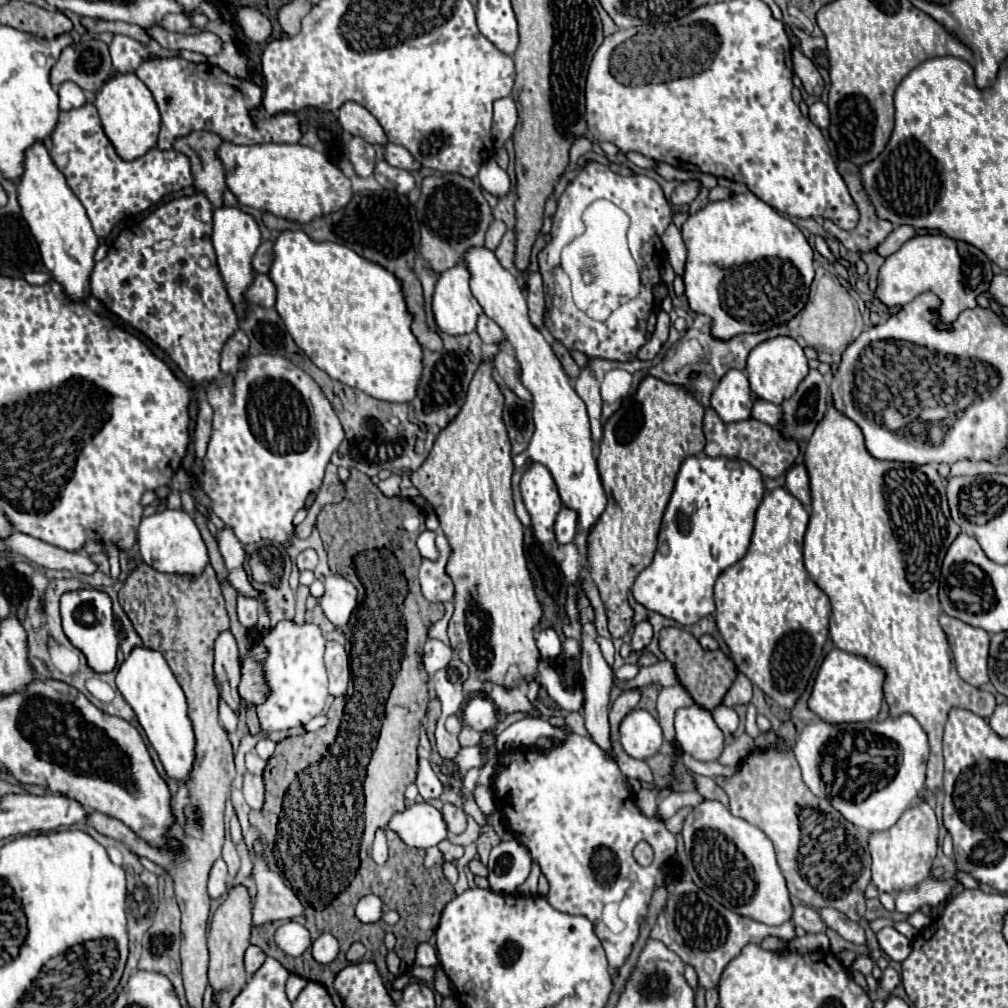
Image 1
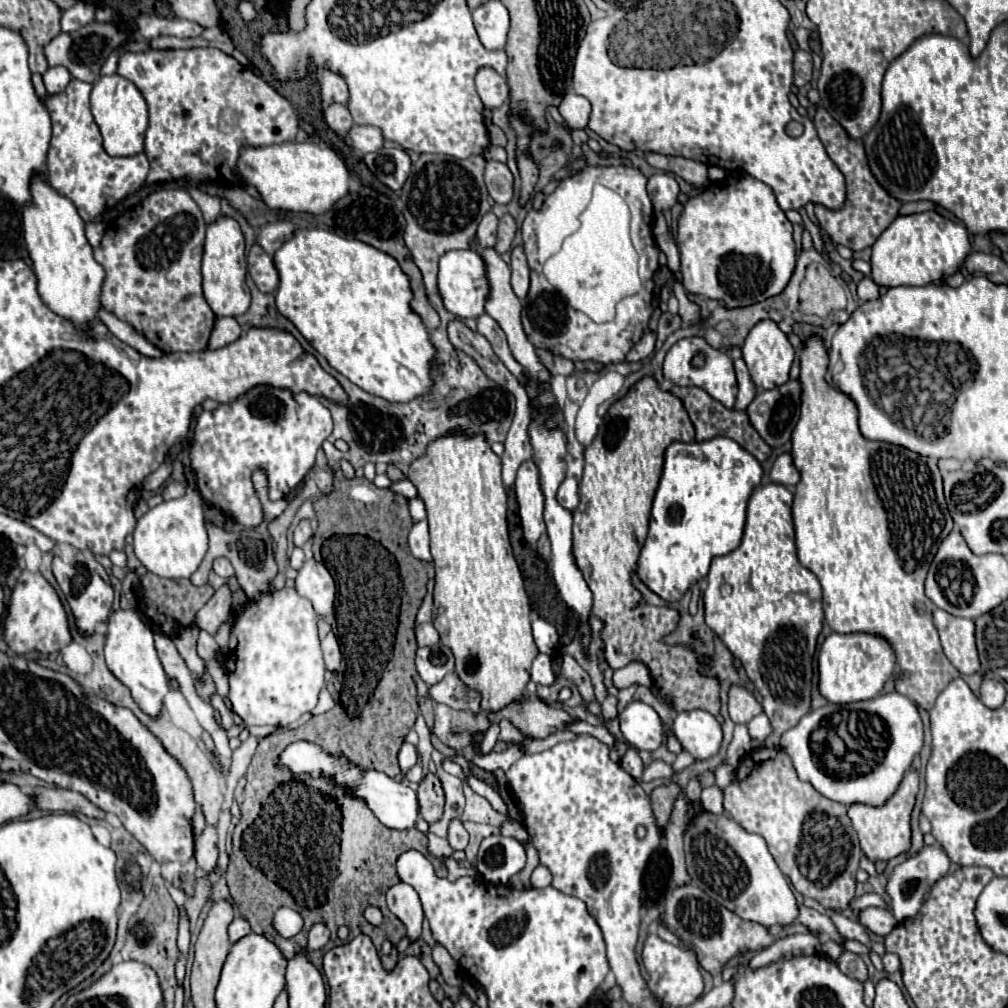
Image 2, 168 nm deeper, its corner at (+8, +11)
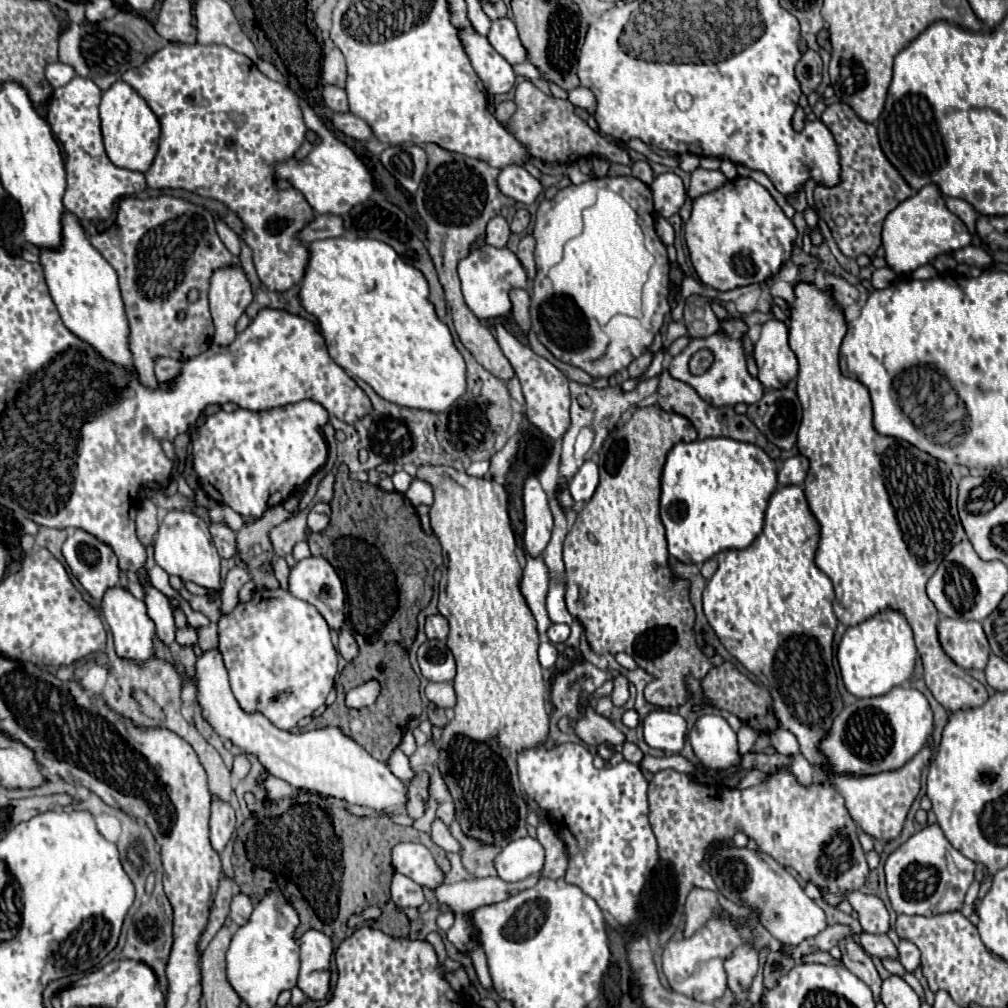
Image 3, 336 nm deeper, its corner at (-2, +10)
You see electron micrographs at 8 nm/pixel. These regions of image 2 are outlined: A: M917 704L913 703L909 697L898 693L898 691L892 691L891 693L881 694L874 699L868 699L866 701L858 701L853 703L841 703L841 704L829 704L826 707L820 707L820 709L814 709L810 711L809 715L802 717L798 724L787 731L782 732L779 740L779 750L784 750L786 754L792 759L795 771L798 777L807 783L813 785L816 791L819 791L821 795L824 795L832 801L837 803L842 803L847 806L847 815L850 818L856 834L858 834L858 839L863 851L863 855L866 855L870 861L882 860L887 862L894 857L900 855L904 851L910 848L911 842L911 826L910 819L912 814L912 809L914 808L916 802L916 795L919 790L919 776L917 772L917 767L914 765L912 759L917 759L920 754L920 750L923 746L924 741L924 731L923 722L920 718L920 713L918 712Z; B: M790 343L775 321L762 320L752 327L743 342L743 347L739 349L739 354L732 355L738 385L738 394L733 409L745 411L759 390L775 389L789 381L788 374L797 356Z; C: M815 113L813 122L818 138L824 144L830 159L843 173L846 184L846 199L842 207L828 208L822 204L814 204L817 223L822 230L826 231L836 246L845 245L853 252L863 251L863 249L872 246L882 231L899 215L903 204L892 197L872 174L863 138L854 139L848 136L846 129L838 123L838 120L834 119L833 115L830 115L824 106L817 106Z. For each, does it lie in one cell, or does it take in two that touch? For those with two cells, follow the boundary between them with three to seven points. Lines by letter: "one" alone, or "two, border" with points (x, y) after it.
A: two, border (913, 765), (903, 774), (894, 792), (879, 806), (863, 802), (852, 802), (847, 806)
B: two, border (738, 354), (743, 358), (749, 376), (758, 390)
C: one

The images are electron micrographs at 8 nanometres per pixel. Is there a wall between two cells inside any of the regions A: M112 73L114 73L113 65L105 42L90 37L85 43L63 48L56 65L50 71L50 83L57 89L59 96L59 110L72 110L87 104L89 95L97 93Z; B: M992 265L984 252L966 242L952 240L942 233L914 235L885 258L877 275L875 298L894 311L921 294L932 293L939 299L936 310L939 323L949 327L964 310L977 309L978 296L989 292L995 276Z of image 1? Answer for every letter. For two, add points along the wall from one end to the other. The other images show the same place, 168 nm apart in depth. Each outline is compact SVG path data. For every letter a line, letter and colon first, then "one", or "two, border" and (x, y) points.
A: two, border (57, 89), (64, 81), (70, 80), (76, 83), (88, 95)
B: one

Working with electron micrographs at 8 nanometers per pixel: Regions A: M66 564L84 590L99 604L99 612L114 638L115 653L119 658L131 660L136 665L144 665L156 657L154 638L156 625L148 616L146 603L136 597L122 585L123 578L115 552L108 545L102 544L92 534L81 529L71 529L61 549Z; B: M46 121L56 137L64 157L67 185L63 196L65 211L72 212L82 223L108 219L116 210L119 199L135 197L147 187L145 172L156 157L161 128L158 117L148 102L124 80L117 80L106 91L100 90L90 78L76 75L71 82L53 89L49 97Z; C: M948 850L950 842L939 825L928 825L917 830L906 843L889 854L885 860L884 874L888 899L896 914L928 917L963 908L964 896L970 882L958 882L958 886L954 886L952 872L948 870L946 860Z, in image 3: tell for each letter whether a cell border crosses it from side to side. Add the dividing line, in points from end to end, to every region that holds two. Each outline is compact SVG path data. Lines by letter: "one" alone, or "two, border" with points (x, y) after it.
A: two, border (121, 585), (110, 587), (103, 594), (99, 605)
B: two, border (103, 91), (98, 104), (98, 114), (105, 152), (118, 166), (144, 173)
C: one

